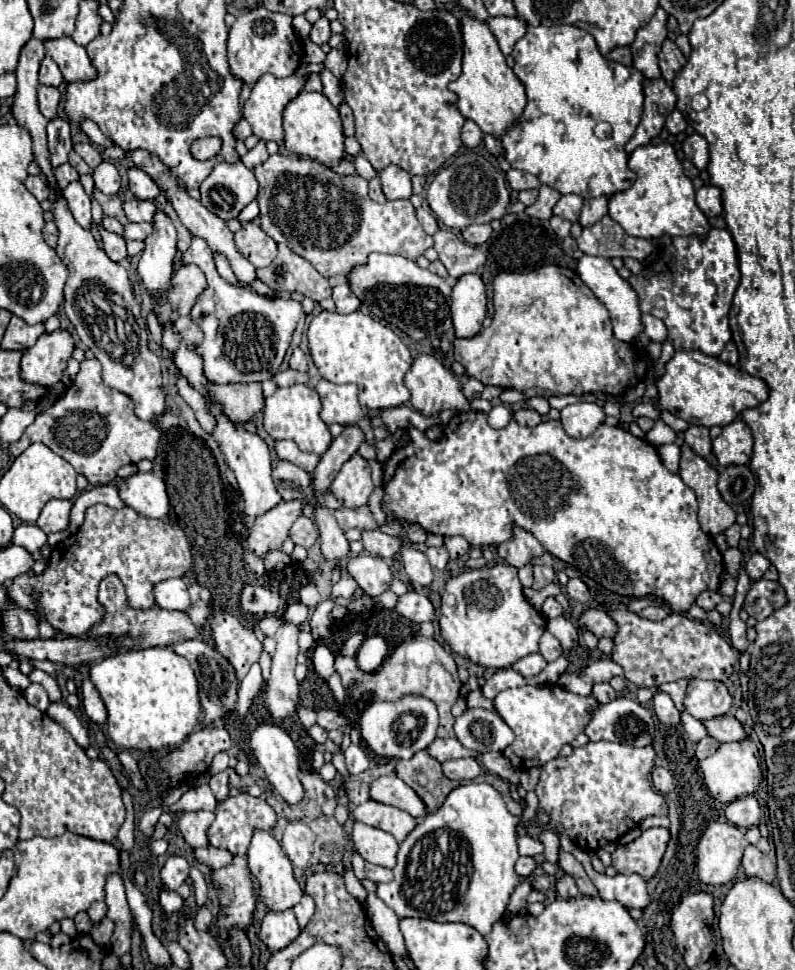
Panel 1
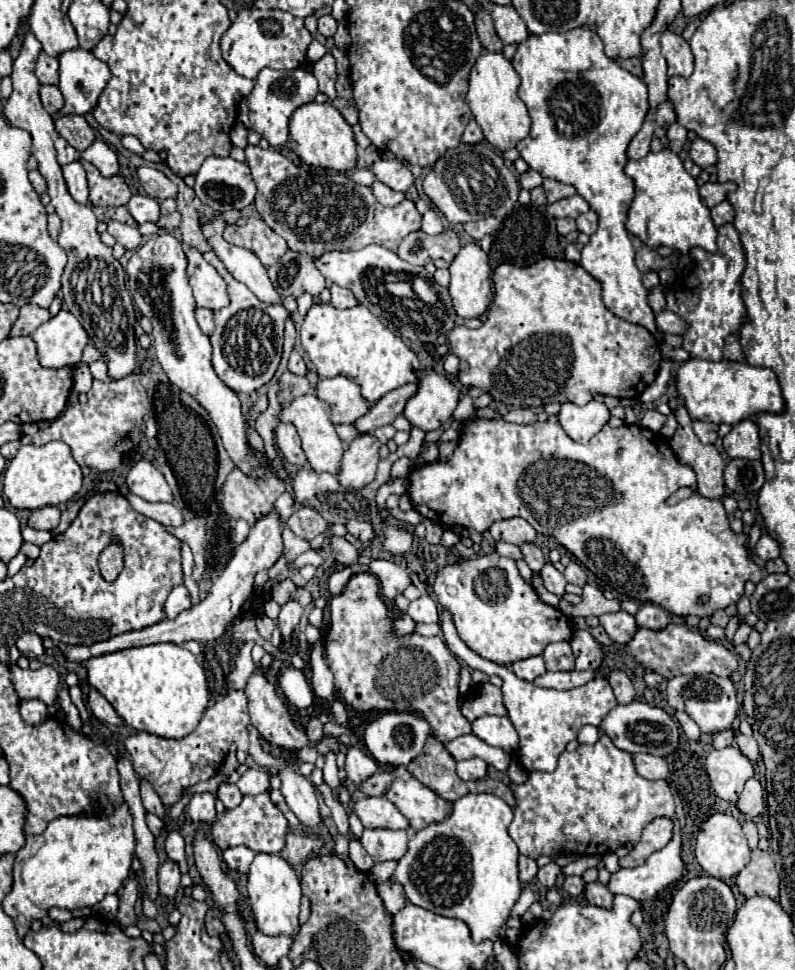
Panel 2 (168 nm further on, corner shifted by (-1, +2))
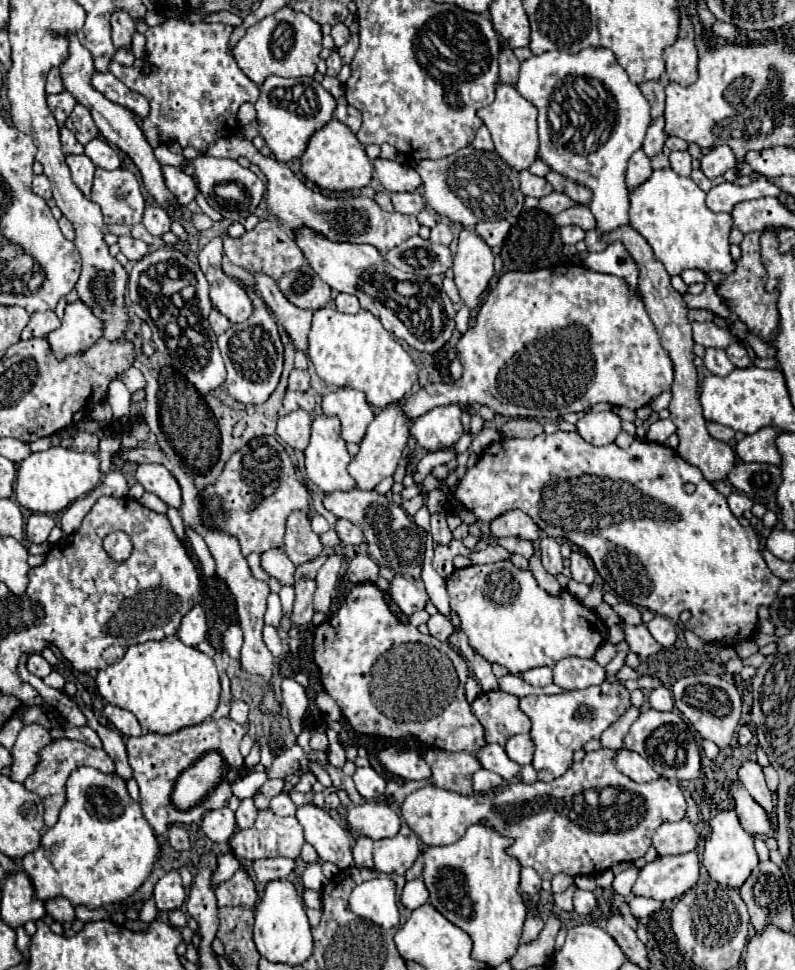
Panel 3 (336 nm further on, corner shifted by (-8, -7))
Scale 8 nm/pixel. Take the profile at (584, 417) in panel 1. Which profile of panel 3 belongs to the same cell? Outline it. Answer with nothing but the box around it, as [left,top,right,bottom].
[576,411,620,445]

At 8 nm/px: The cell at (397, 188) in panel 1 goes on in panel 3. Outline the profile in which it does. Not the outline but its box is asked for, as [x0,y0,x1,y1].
[374,159,422,193]

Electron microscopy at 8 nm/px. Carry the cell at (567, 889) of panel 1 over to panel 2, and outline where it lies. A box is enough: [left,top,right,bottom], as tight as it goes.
[563,876,585,898]

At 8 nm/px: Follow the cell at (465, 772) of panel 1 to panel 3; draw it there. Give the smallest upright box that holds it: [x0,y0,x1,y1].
[472,769,502,793]

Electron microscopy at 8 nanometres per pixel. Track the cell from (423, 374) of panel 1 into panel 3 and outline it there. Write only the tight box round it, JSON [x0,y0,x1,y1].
[410,405,462,451]

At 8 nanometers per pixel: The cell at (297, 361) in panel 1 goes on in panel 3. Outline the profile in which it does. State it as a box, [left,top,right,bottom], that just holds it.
[290,369,310,391]

